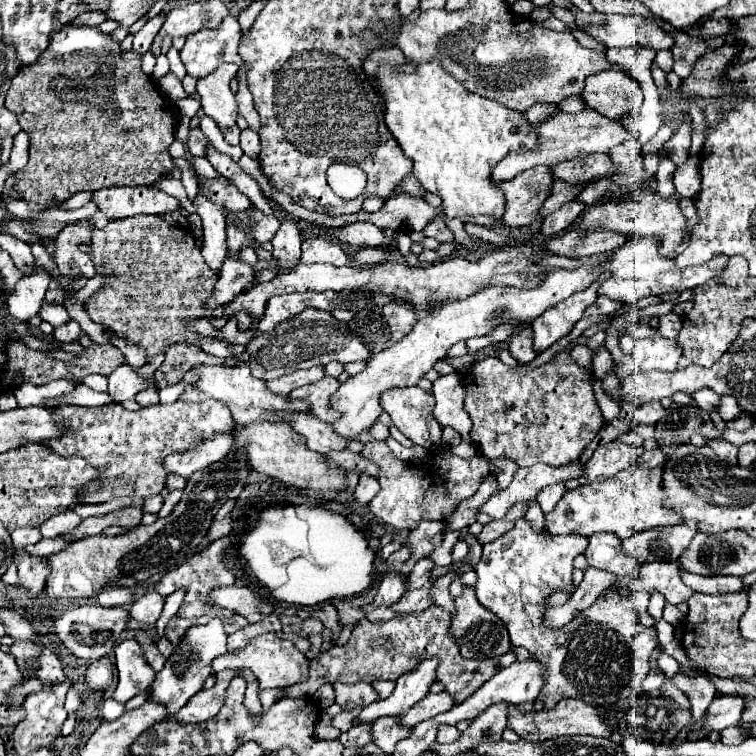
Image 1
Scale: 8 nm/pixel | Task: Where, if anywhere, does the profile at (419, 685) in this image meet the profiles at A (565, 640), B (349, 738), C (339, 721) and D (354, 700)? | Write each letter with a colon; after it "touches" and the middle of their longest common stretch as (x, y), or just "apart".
A: apart
B: touches (364, 723)
C: touches (357, 715)
D: touches (370, 704)

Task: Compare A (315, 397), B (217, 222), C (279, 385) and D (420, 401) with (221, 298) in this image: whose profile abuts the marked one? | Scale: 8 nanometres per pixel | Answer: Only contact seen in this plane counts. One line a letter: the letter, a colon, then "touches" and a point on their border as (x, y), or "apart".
A: apart
B: touches (222, 264)
C: apart
D: apart

